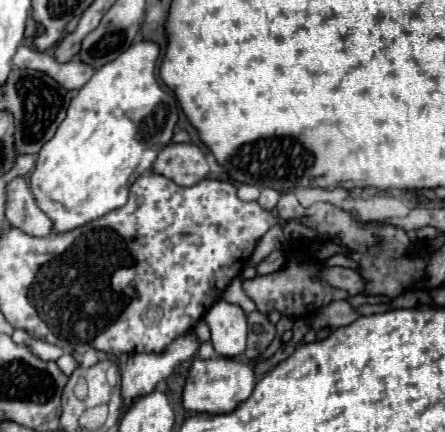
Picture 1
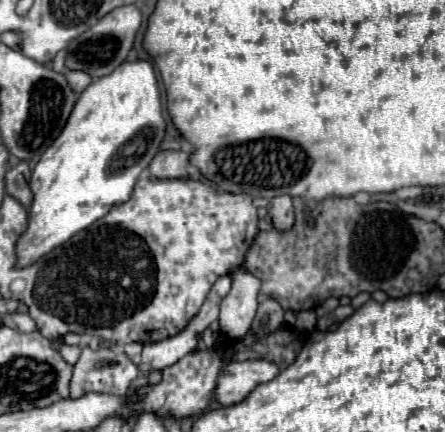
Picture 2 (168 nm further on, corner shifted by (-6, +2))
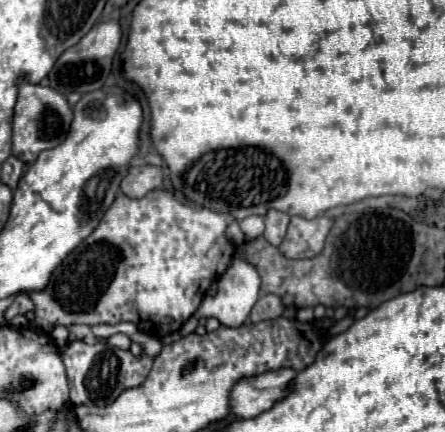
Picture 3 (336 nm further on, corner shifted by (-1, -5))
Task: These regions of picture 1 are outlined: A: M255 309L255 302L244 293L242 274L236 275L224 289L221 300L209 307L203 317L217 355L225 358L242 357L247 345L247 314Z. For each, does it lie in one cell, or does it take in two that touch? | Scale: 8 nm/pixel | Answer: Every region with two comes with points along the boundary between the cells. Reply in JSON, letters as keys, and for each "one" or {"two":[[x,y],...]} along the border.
{"A":{"two":[[221,299],[223,298],[231,303],[235,303],[246,314]]}}

